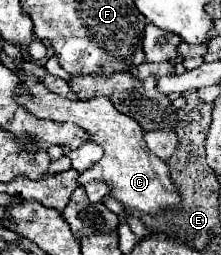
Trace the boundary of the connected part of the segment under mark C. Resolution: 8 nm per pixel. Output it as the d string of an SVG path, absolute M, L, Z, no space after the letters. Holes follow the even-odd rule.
M24 75L22 85L18 87L20 95L20 105L24 105L30 113L38 115L40 119L52 119L58 123L72 121L86 129L90 133L90 139L96 141L104 149L104 157L94 163L90 169L78 175L78 185L86 185L90 181L104 181L112 191L108 197L118 199L126 209L136 209L142 215L158 215L164 213L166 209L178 211L182 195L174 181L170 179L170 169L168 165L154 157L152 151L148 149L144 141L144 129L128 115L120 113L110 99L106 97L94 97L90 101L70 101L64 97L58 97L50 93L41 79L34 75ZM30 93L32 97L26 97Z

